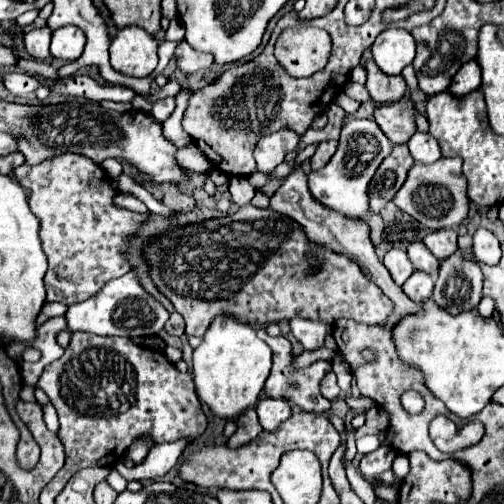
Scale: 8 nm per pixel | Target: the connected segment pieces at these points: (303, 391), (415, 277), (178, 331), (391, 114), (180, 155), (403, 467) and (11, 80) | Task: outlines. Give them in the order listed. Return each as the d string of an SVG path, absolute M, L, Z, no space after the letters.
M260 328L260 338L272 348L274 352L274 366L272 366L272 372L266 380L266 396L270 398L286 398L286 400L292 400L296 406L300 406L302 410L306 412L326 412L330 408L330 400L326 400L322 394L320 394L320 380L322 376L326 376L326 372L332 370L330 362L314 362L312 366L308 368L302 368L302 370L294 370L292 368L292 346L290 342L284 338L284 336L276 336L276 338L270 338L266 334L264 328Z
M414 270L414 274L404 282L402 288L404 288L404 292L406 292L414 302L420 302L420 300L432 296L434 278L432 278L428 272Z
M174 312L174 314L170 316L170 320L166 322L164 330L166 330L168 334L172 334L172 336L182 336L182 334L184 334L184 318L182 318L178 312Z
M410 96L400 98L398 102L378 106L374 110L374 120L380 130L388 136L392 144L406 144L416 132L416 108Z
M196 144L178 150L176 164L186 168L188 172L206 172L206 168L210 168L210 162L206 160L206 156L202 156L202 150Z
M396 456L394 462L396 462L396 472L394 472L396 482L392 482L390 486L392 486L392 488L398 488L398 482L402 482L404 476L408 474L408 458L406 458L406 456Z
M11 73L3 76L7 90L15 96L23 96L40 88L40 80L22 73Z

